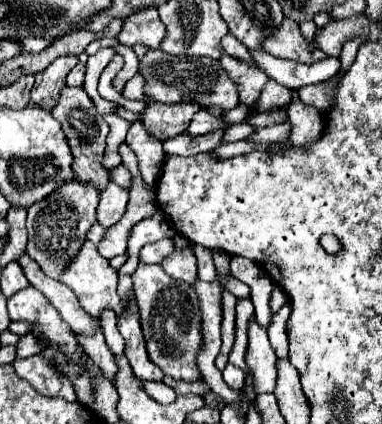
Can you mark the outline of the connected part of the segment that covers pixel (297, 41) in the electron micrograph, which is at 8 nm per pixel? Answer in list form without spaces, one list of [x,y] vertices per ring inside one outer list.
[[[292,19],[282,21],[282,25],[278,27],[278,31],[270,37],[264,39],[262,49],[274,57],[284,57],[284,59],[292,59],[298,63],[316,63],[320,59],[326,59],[326,53],[318,51],[310,51],[306,39],[300,33],[298,23],[294,23]]]

